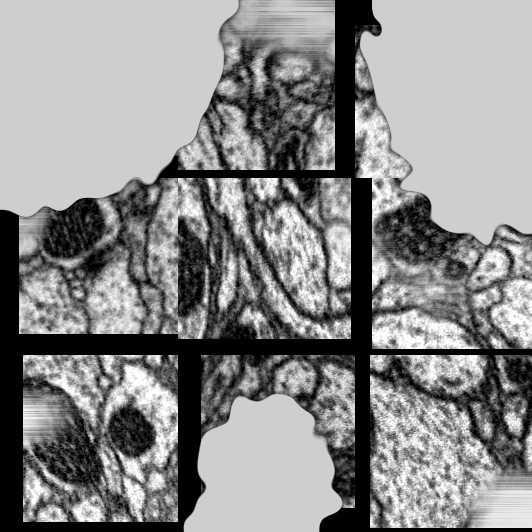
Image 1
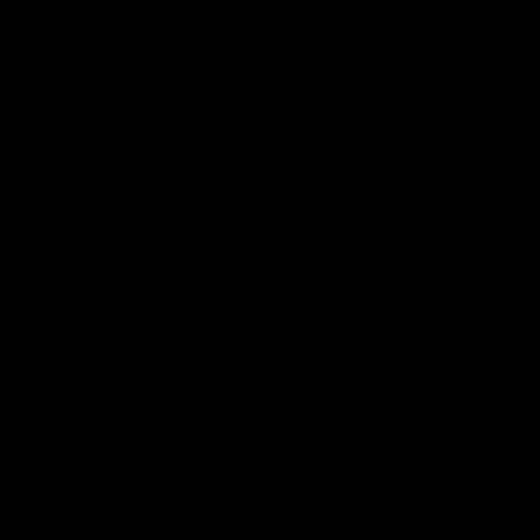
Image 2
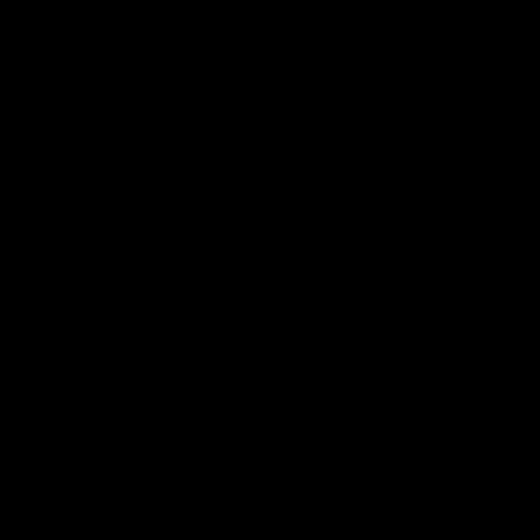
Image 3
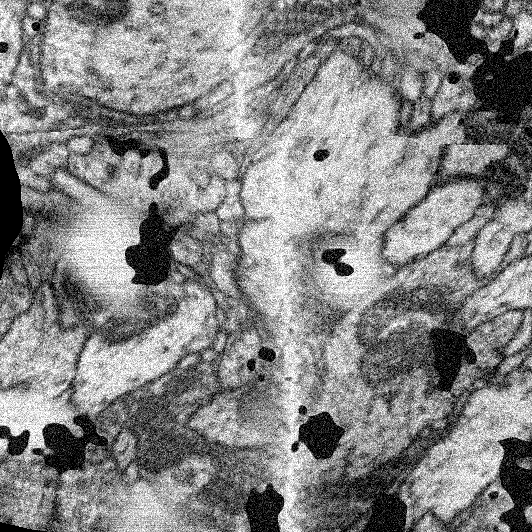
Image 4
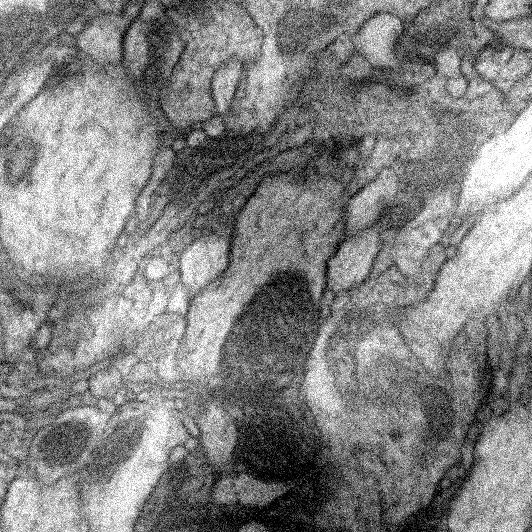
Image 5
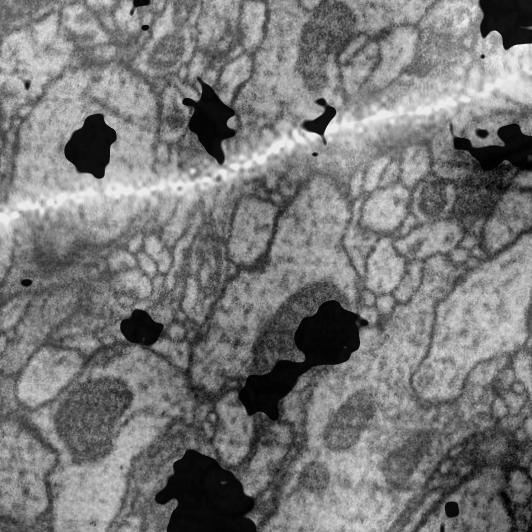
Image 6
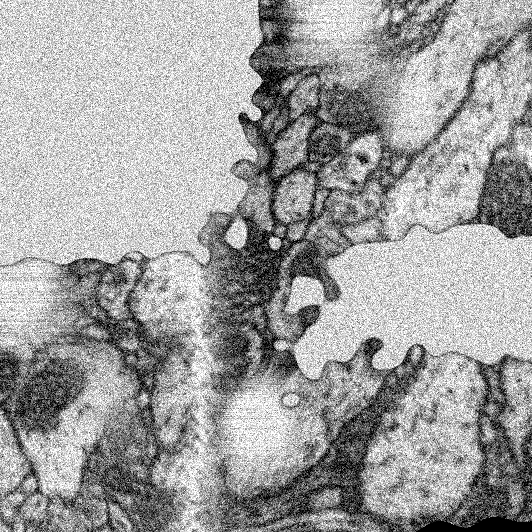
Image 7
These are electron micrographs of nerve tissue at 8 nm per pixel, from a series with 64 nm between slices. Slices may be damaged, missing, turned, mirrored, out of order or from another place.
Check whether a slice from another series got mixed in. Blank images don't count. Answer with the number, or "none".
1

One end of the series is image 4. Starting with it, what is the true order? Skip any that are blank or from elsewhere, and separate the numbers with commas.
4, 5, 7, 6

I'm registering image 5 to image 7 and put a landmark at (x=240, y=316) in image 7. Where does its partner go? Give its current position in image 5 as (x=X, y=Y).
(x=274, y=399)

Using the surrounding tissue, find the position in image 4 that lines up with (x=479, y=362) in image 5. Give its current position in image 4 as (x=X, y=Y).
(x=496, y=348)

